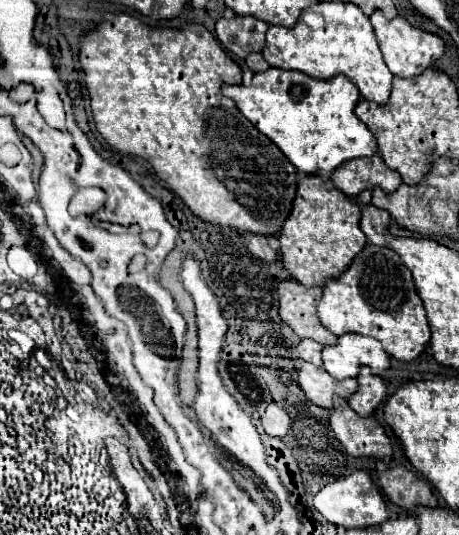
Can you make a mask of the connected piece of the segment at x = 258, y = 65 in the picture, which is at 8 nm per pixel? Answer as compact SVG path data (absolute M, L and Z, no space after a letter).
M253 53L253 55L247 55L245 63L247 63L247 67L249 67L253 73L265 71L265 69L269 67L269 63L265 63L265 59L263 59L263 55L261 55L261 53Z

